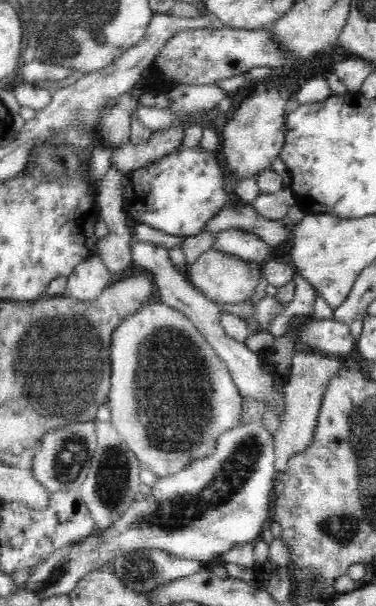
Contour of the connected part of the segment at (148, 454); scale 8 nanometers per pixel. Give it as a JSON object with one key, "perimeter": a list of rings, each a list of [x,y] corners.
{"perimeter":[[[162,301],[146,302],[111,332],[108,352],[112,370],[105,400],[112,413],[111,426],[136,455],[141,468],[156,472],[159,478],[184,469],[192,459],[209,455],[220,434],[242,425],[243,397],[227,365],[182,311]]]}

